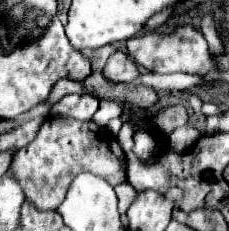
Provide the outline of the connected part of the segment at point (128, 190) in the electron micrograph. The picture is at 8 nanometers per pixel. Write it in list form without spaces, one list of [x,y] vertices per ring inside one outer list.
[[[124,180],[124,182],[116,184],[116,186],[114,186],[114,190],[116,190],[118,200],[120,200],[118,210],[120,210],[120,212],[126,212],[126,210],[128,210],[128,206],[130,206],[130,202],[136,198],[136,190],[132,188],[132,184],[128,184],[128,180]]]

